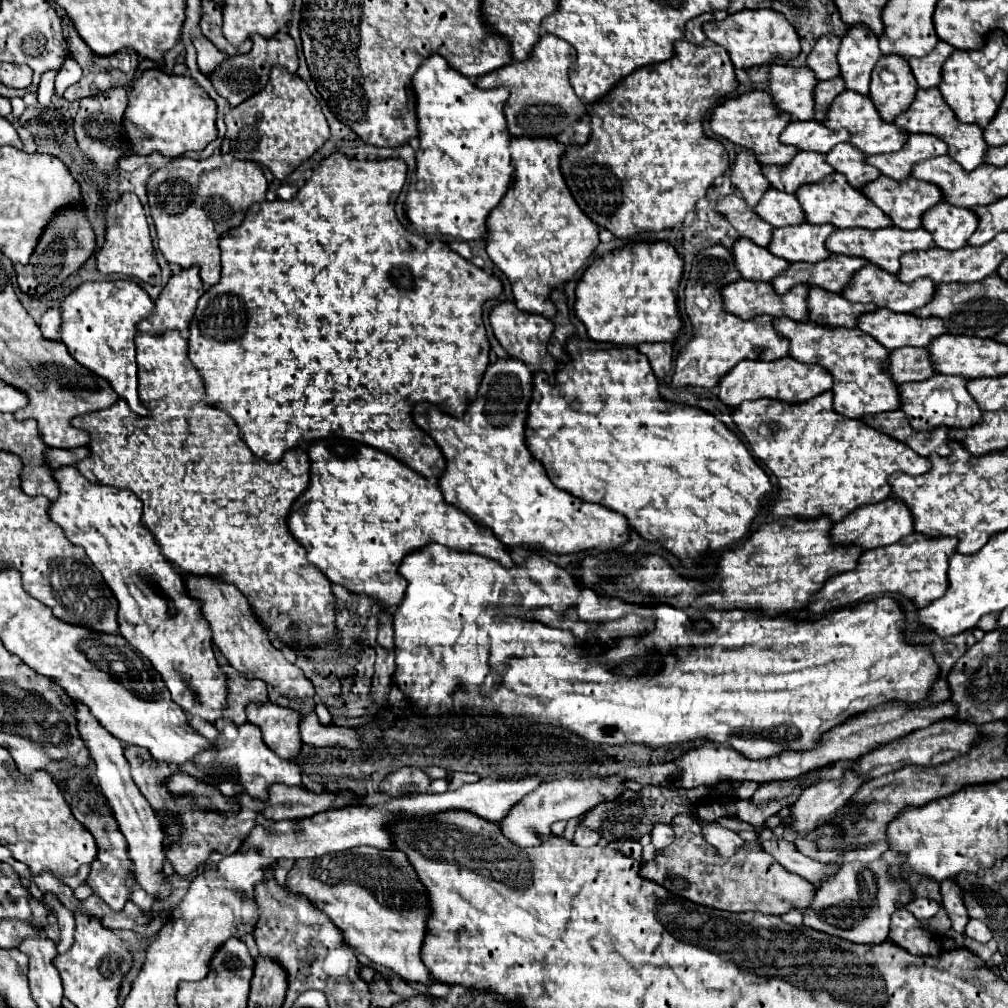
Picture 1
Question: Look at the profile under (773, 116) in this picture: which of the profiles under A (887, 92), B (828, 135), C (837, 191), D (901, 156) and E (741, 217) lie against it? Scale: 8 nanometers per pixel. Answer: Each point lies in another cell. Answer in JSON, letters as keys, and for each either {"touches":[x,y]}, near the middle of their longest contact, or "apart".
{"A":"apart","B":{"touches":[785,143]},"C":"apart","D":"apart","E":"apart"}

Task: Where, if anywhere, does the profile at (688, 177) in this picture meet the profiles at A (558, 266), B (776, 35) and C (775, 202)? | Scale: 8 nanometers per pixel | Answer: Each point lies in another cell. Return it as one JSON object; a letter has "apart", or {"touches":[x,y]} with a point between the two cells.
{"A":{"touches":[572,194]},"B":{"touches":[726,51]},"C":"apart"}

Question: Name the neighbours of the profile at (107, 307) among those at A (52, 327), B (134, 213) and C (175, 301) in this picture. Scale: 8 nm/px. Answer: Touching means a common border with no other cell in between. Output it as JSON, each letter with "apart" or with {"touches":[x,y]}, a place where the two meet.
{"A":{"touches":[61,324]},"B":{"touches":[133,279]},"C":{"touches":[145,317]}}

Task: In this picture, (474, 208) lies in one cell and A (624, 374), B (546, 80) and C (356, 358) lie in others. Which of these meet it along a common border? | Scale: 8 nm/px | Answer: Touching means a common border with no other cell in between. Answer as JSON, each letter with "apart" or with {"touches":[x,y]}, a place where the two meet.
{"A":"apart","B":{"touches":[503,105]},"C":{"touches":[433,236]}}

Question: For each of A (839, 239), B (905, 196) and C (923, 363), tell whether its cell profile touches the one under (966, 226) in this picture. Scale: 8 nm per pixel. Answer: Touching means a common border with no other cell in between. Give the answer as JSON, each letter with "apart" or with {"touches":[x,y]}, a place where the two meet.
{"A":{"touches":[930,232]},"B":{"touches":[927,210]},"C":"apart"}

